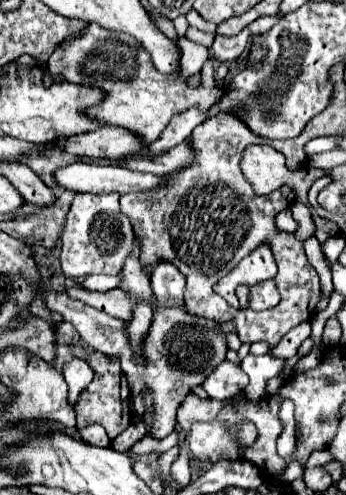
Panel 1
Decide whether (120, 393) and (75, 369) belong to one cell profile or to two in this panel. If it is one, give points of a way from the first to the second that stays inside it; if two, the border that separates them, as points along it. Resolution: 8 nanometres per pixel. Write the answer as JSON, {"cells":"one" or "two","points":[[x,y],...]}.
{"cells":"two","points":[[74,357],[88,362],[95,372],[94,380],[80,394],[78,405],[74,408]]}

